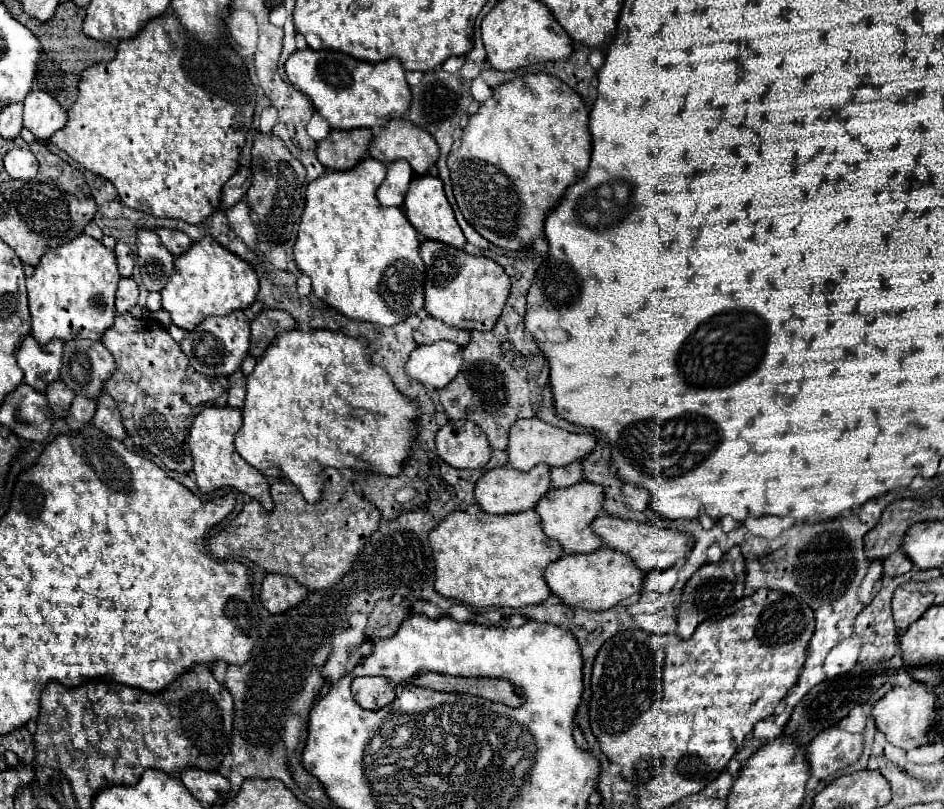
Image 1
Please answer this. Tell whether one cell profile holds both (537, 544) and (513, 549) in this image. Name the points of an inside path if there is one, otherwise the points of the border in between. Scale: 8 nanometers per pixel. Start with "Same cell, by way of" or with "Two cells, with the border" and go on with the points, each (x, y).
Same cell, by way of (525, 553)

